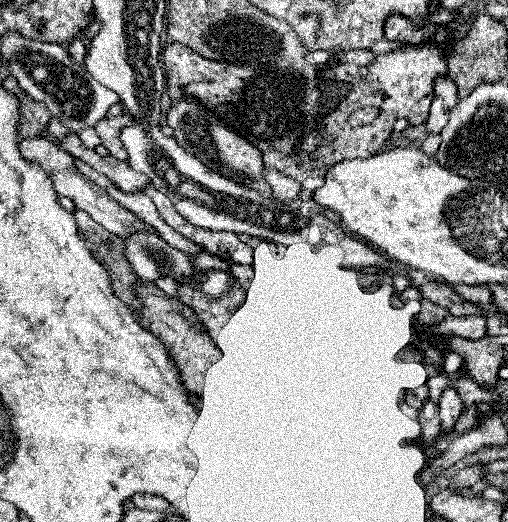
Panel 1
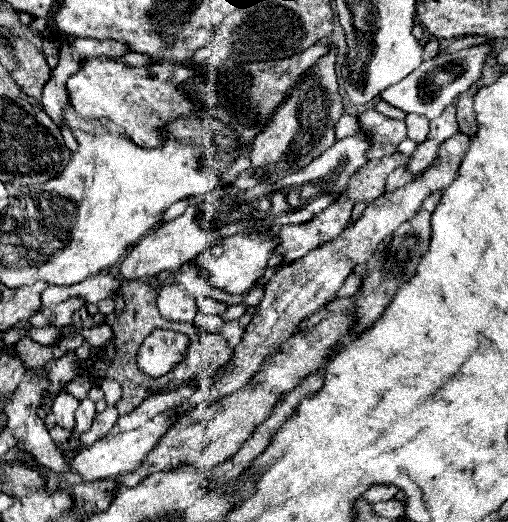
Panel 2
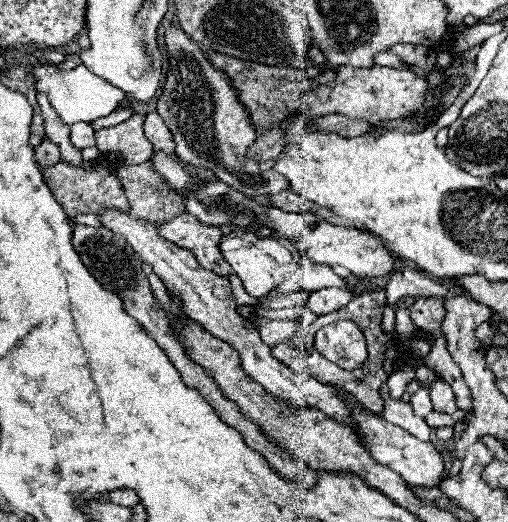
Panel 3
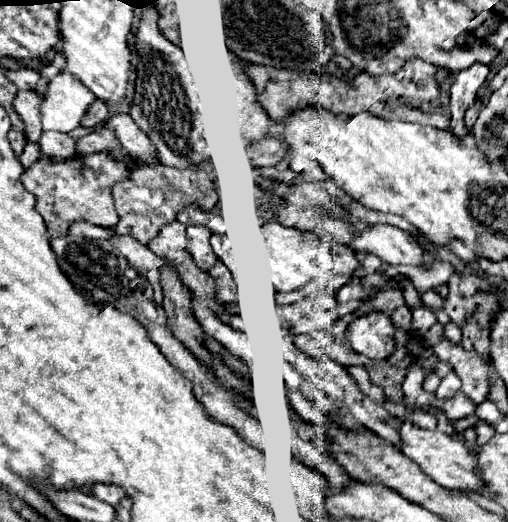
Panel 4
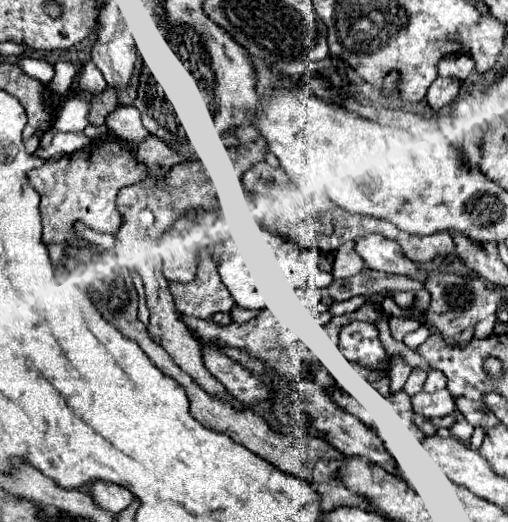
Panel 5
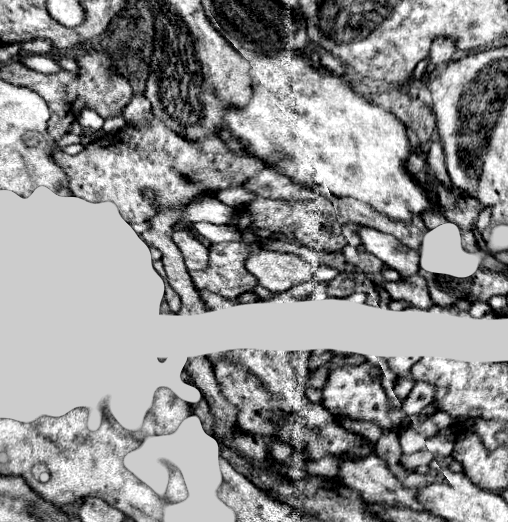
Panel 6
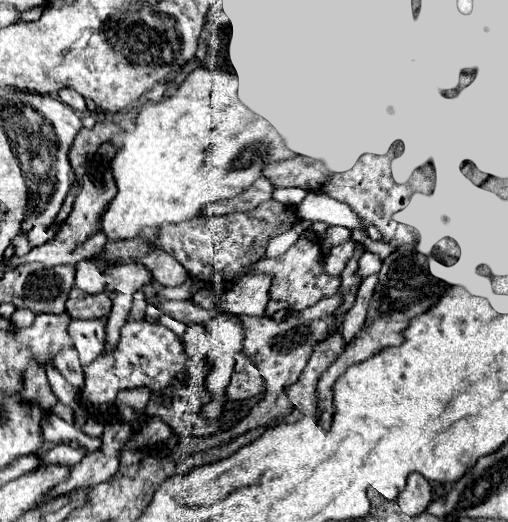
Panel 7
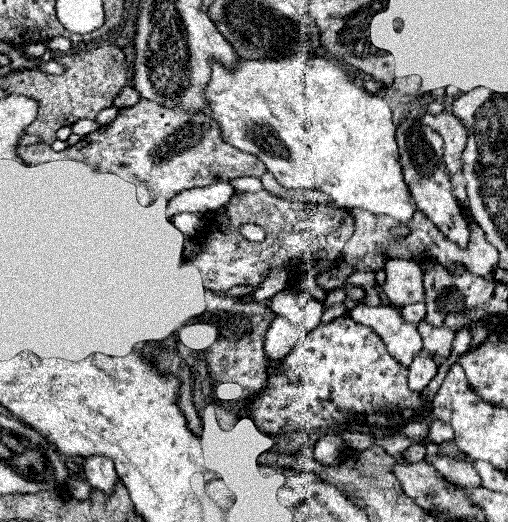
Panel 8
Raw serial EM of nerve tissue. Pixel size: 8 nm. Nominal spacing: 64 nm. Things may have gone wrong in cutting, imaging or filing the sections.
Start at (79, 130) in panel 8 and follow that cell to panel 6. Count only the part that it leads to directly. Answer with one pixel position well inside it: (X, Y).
(91, 119)

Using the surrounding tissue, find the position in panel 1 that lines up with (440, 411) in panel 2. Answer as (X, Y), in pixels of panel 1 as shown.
(79, 410)

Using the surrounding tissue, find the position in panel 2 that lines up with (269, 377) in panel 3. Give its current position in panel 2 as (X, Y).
(234, 382)

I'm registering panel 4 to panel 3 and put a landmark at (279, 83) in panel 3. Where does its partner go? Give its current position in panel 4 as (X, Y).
(295, 85)

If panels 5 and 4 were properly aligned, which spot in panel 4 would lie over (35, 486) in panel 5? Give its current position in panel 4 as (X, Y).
(27, 482)

